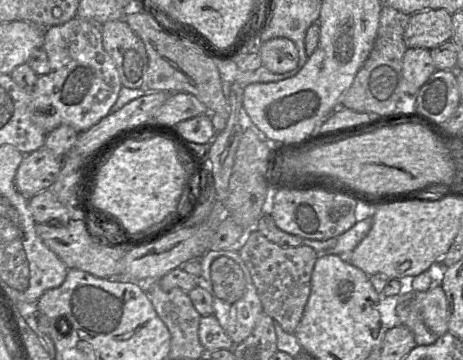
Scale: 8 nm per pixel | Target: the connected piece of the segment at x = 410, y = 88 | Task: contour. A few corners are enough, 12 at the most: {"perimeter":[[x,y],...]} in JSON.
{"perimeter":[[407,48],[405,94],[416,95],[436,70],[430,50]]}

